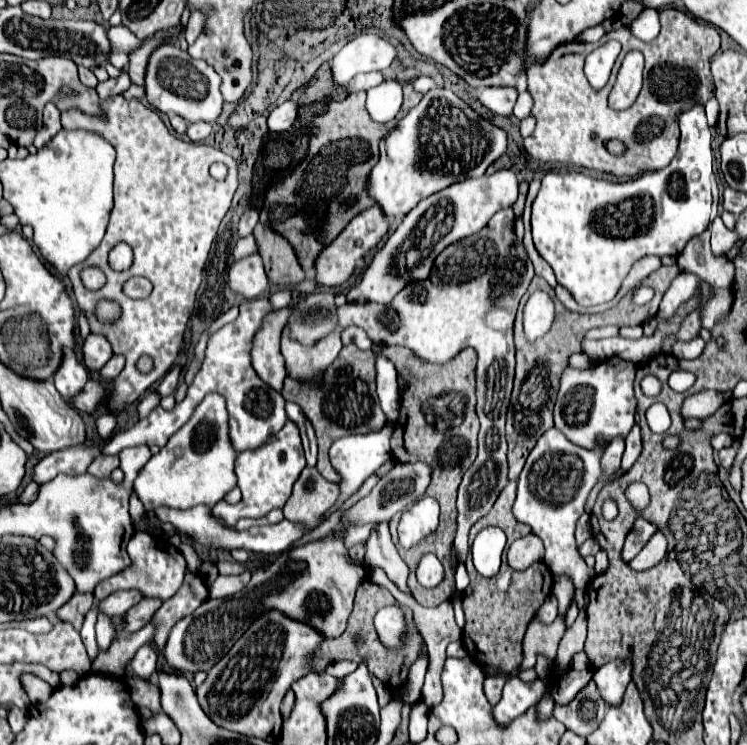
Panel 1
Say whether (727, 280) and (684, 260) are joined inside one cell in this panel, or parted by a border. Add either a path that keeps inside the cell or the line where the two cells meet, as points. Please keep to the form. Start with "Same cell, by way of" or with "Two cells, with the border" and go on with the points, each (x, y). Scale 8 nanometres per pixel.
Same cell, by way of (717, 274)

